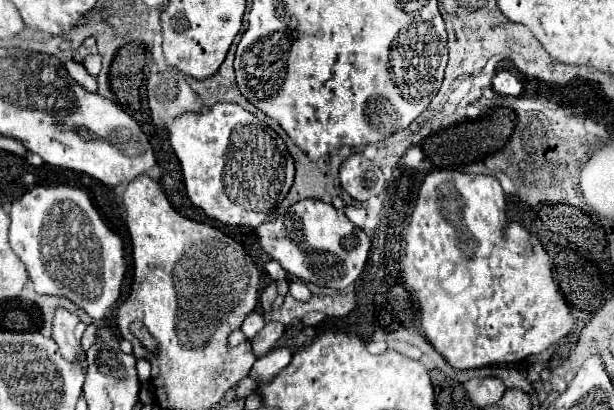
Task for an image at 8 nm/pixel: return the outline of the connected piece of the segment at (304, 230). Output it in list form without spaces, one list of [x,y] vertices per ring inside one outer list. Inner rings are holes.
[[[315,198],[293,204],[287,214],[261,224],[257,234],[263,250],[277,260],[283,270],[305,282],[327,288],[347,288],[353,284],[361,274],[371,248],[371,240],[353,226],[345,214]]]

